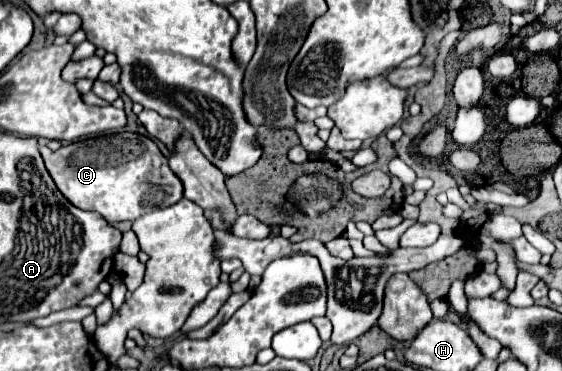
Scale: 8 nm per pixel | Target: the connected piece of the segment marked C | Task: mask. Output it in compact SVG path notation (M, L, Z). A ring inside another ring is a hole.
M117 132L77 140L57 152L41 146L45 166L61 194L81 210L99 212L109 224L135 220L155 208L165 208L183 198L183 184L169 168L157 144L137 132Z

